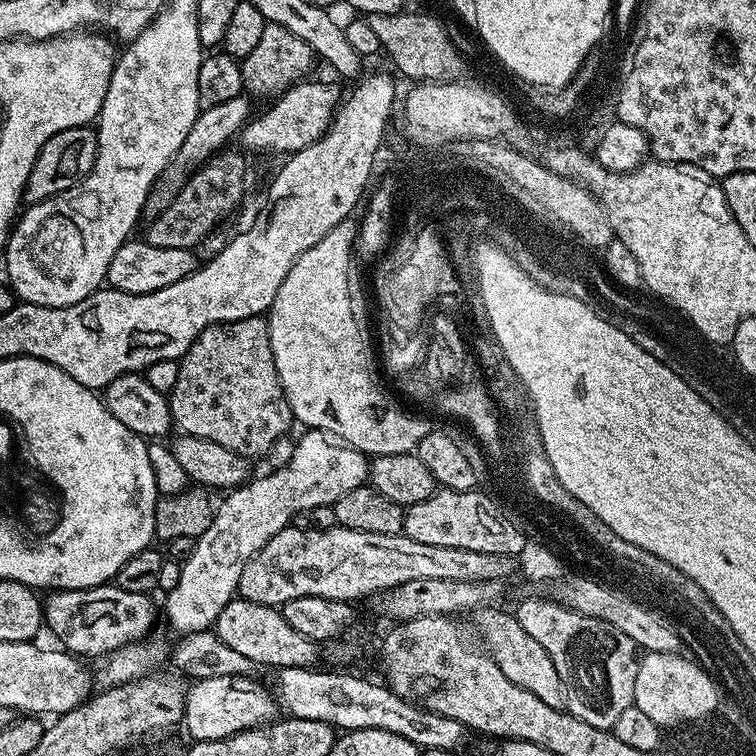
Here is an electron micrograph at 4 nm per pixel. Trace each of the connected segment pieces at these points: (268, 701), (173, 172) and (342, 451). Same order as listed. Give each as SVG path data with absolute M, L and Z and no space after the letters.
M223 676L197 680L187 689L183 708L182 728L192 735L193 741L226 738L247 728L267 724L278 716L275 695L269 689L267 692L252 676Z
M241 94L228 99L226 102L221 102L219 106L201 108L196 115L194 126L190 126L190 134L186 134L186 142L182 142L178 154L172 159L170 170L165 171L152 188L152 193L149 194L148 201L144 204L145 217L161 216L166 210L166 206L170 206L170 202L174 202L174 198L180 193L180 186L186 174L191 173L193 169L203 164L209 157L215 156L227 145L224 144L227 140L235 141L237 139L238 133L243 130L244 125L254 115L251 102L253 103L247 95Z
M308 430L303 434L304 437L295 441L296 449L286 466L271 469L267 473L269 476L260 476L257 480L249 479L239 487L231 489L225 495L228 497L215 509L209 528L205 533L195 537L194 554L190 554L190 558L181 563L178 586L166 593L165 600L168 601L164 604L164 616L176 634L207 632L215 625L218 614L222 614L225 606L237 595L246 561L258 554L258 550L262 550L262 546L266 546L266 542L270 542L274 534L289 527L295 521L292 519L295 518L296 512L311 514L318 506L336 504L338 498L342 498L342 494L350 494L350 490L365 487L369 457L343 442L330 442L329 437L323 432Z

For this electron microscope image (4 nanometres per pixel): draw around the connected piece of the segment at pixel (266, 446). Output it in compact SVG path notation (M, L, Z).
M251 316L250 318L242 318L235 320L229 324L215 324L206 330L202 330L202 334L198 334L198 338L190 346L190 350L186 350L186 354L180 357L178 361L178 382L174 382L174 390L168 396L168 405L172 411L172 423L185 436L196 436L199 439L209 439L210 442L218 442L219 445L232 450L238 455L247 458L264 458L278 438L289 435L288 427L294 424L294 417L290 410L290 402L286 402L286 394L282 390L282 382L278 378L278 370L274 366L274 350L270 346L270 334L268 333L268 322L264 316Z

